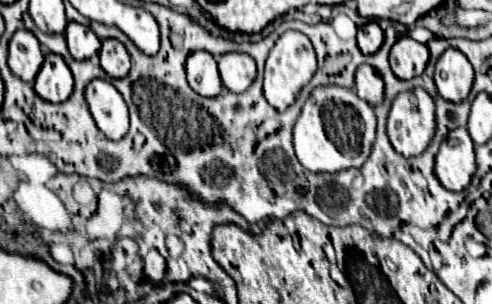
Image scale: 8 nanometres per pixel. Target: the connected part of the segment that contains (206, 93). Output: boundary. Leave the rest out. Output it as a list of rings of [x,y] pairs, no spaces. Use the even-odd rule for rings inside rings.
[[[194,51],[186,63],[188,83],[202,97],[216,97],[222,91],[216,59],[208,51]]]

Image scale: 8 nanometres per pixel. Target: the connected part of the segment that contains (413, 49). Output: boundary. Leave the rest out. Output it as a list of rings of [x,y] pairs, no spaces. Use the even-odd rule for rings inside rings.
[[[402,37],[392,45],[390,67],[396,77],[412,79],[420,75],[428,65],[428,47],[414,41],[412,37]]]

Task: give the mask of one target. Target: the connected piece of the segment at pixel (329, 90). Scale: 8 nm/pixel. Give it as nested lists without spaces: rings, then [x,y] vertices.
[[[338,85],[318,87],[306,101],[296,125],[294,147],[298,161],[312,173],[338,173],[352,167],[362,167],[376,139],[374,107],[362,101],[356,91]]]

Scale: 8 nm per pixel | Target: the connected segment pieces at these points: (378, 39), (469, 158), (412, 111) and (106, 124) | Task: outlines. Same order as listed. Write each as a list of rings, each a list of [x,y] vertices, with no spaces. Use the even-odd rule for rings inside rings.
[[[370,21],[362,27],[358,27],[358,47],[364,55],[376,53],[382,43],[384,43],[384,31],[380,29],[380,25],[376,21]]]
[[[454,129],[442,141],[436,155],[436,175],[448,191],[462,191],[470,185],[476,175],[476,155],[468,129]]]
[[[416,87],[412,91],[400,93],[394,99],[390,115],[388,115],[388,137],[390,137],[392,147],[400,155],[404,155],[404,157],[420,155],[430,145],[434,131],[436,131],[436,105],[434,105],[434,99],[428,91]]]
[[[94,79],[86,87],[86,101],[98,129],[108,139],[120,141],[128,133],[128,105],[112,83]]]

